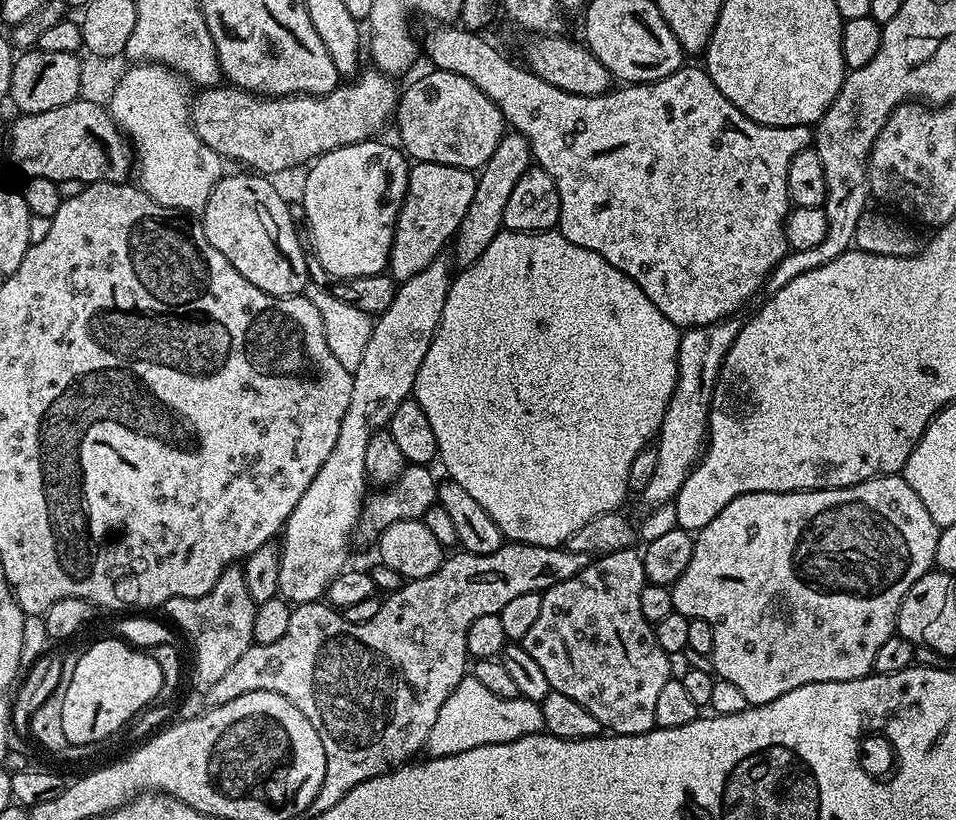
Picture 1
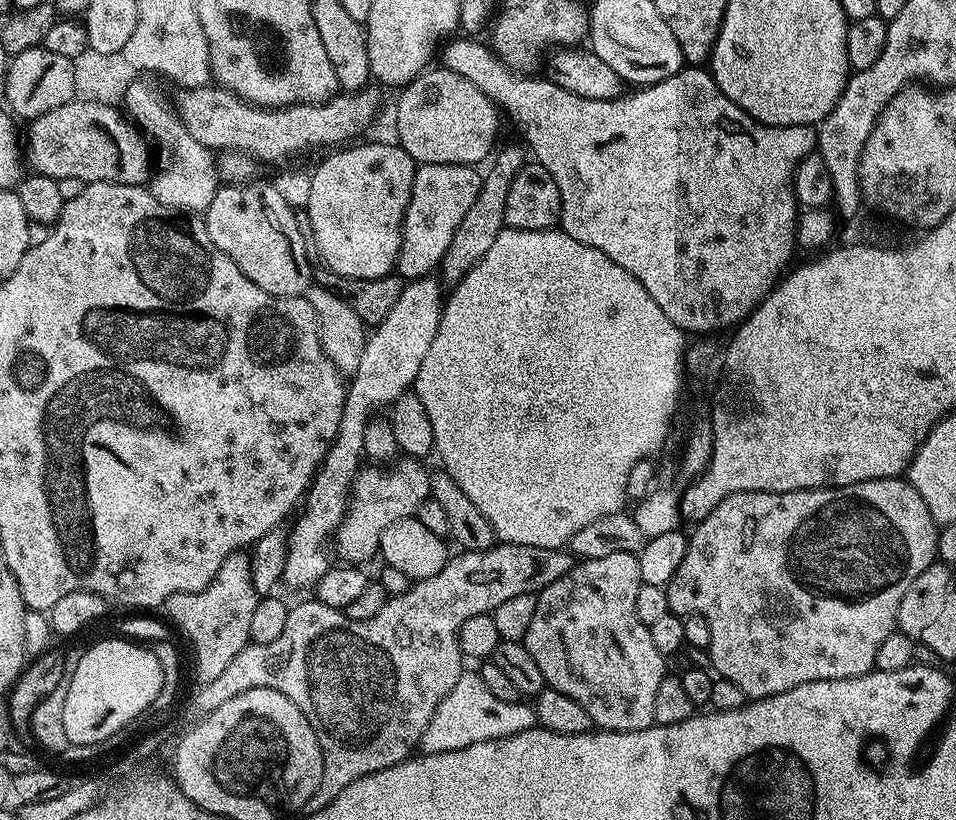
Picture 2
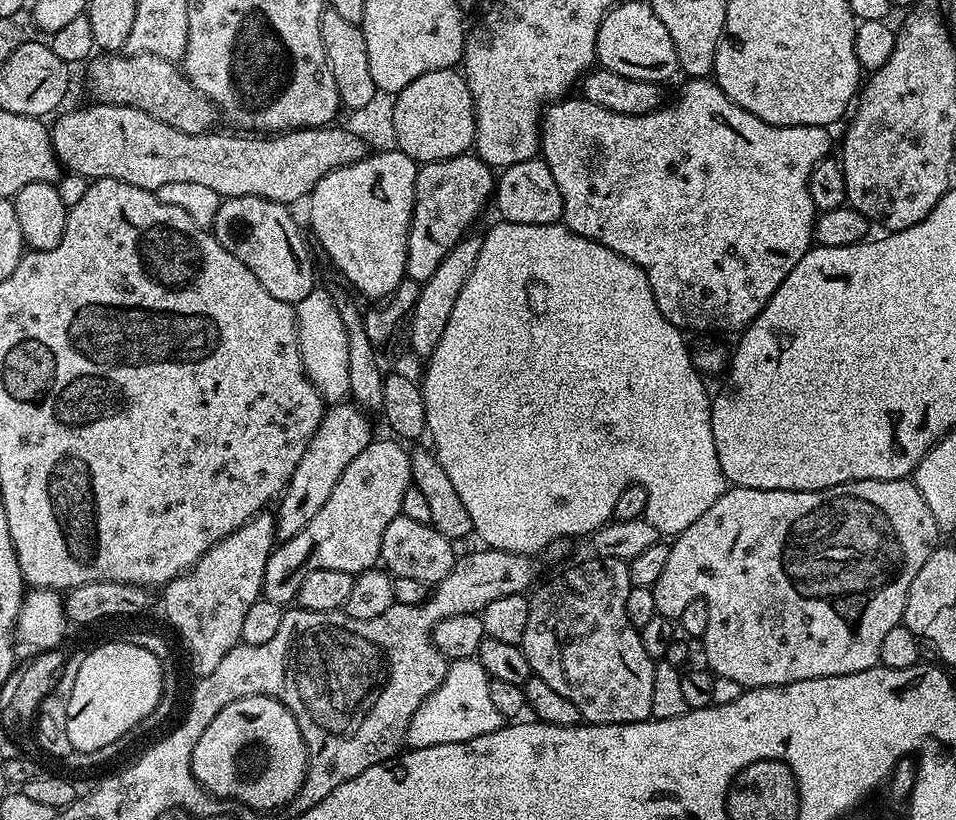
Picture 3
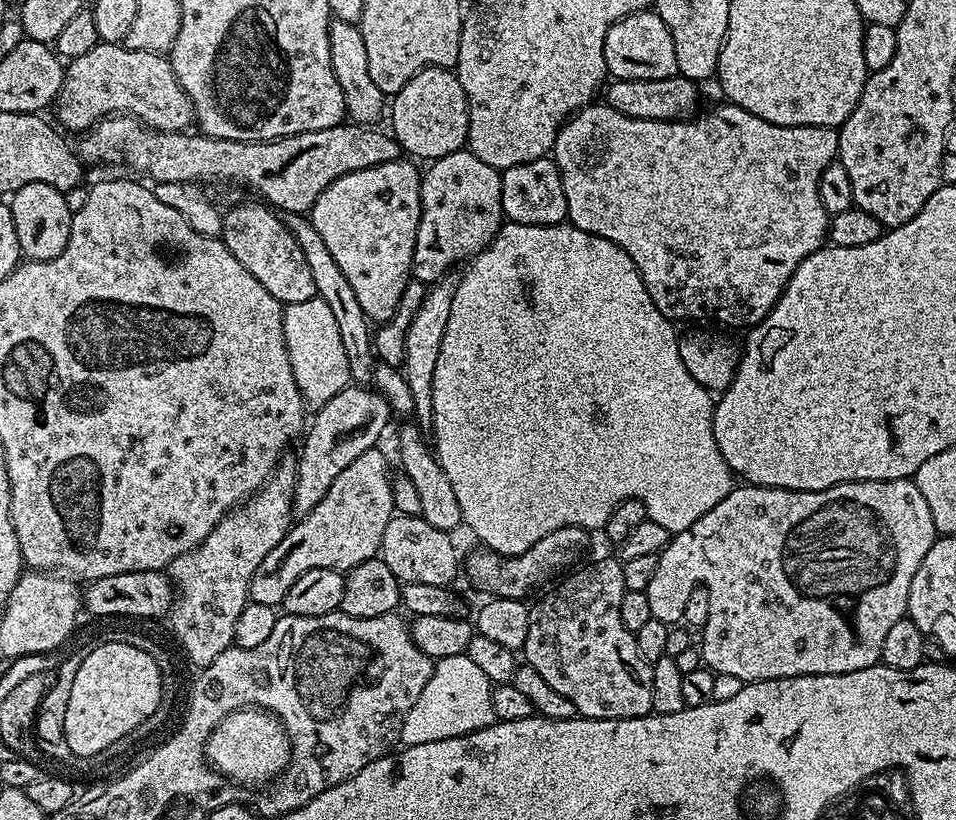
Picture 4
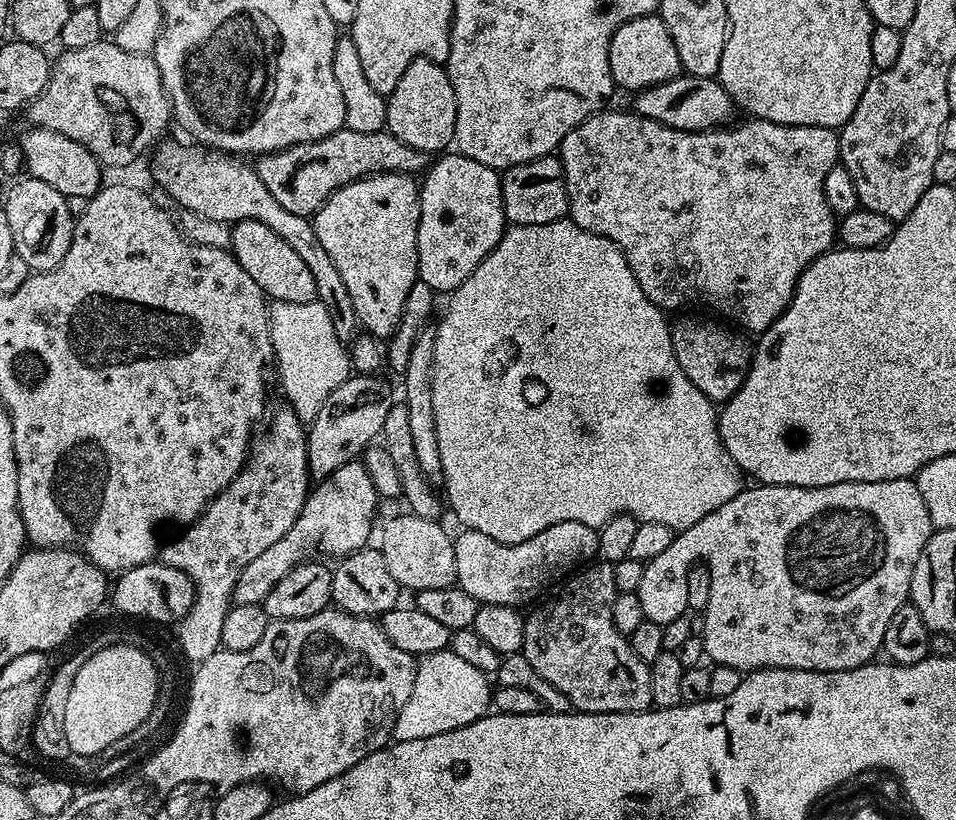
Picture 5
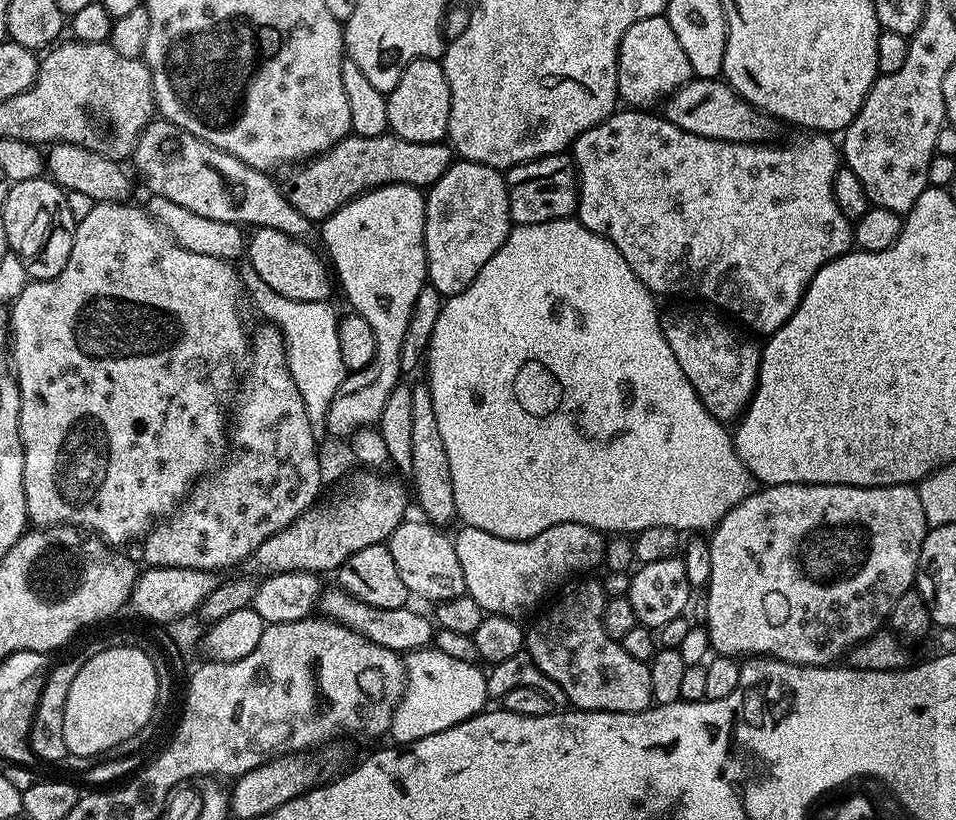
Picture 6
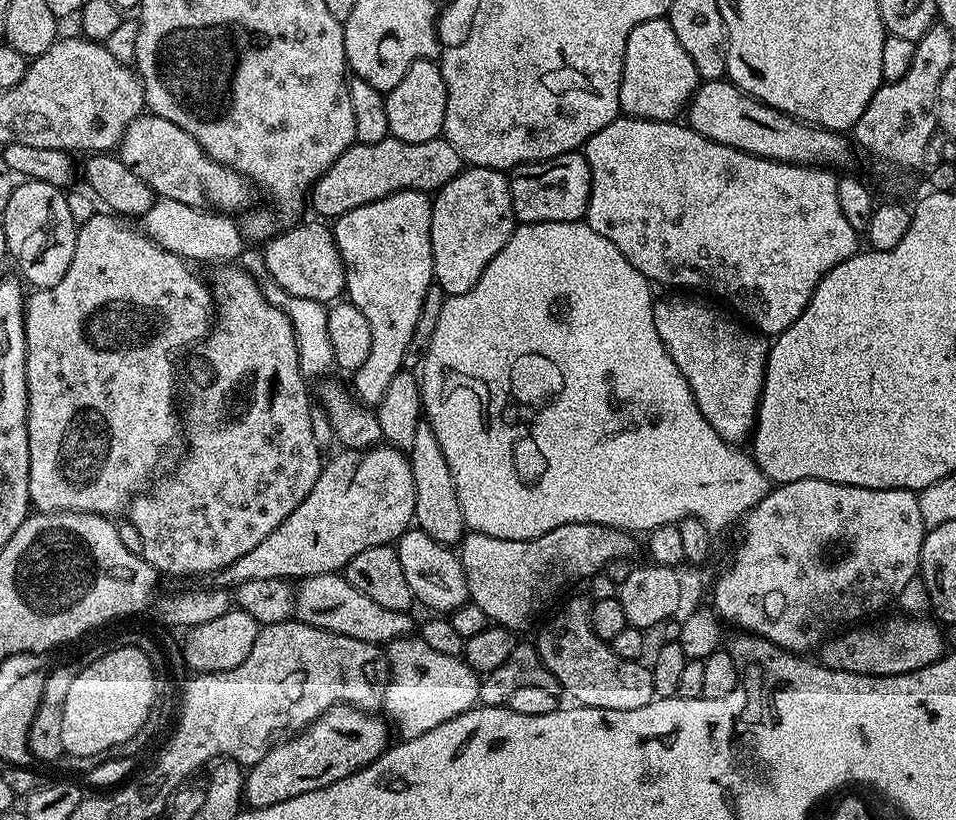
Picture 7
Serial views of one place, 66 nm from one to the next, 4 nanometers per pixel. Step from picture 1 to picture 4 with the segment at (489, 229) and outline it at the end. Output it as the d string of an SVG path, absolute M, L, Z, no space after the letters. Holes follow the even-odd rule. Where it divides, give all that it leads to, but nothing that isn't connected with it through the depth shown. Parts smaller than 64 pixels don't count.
M449 274L427 285L422 298L422 306L406 332L406 358L402 369L406 378L406 386L410 386L410 394L414 394L414 416L421 429L432 427L432 387L434 386L434 370L438 366L438 353L442 351L442 338L446 334L446 321L450 318L450 305L454 303L454 290L458 290L460 276Z

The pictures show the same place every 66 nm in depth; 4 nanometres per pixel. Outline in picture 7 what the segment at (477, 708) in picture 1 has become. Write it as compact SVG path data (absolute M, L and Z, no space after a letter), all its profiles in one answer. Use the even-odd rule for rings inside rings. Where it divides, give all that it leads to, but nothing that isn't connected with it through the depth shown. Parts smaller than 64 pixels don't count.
M405 638L393 640L387 645L386 659L390 679L384 686L384 698L389 712L387 715L395 731L396 728L400 731L398 734L400 740L418 738L426 734L426 730L434 730L434 726L442 726L442 722L450 722L450 718L458 718L458 714L477 707L480 699L481 677L473 672L461 657L441 654L433 650L431 646L426 646L426 642L422 642L419 638Z

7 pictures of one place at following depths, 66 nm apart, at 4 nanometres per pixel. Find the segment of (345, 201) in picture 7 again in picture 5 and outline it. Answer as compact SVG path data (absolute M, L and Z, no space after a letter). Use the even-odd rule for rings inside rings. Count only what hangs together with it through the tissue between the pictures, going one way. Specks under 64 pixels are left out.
M343 127L321 140L295 144L280 152L265 152L255 161L254 167L266 190L274 194L281 206L286 206L290 214L311 218L329 196L350 182L376 176L379 172L420 174L429 164L429 153L406 146L406 142L390 131L361 134L359 130Z

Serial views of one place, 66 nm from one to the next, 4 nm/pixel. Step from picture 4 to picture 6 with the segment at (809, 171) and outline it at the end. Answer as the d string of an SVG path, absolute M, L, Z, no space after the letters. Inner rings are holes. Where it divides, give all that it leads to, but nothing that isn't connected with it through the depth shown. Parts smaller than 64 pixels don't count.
M617 110L598 126L586 130L573 142L570 149L578 181L575 215L580 224L594 234L606 237L620 251L622 258L626 258L630 270L634 270L634 274L638 274L641 282L657 297L676 296L679 292L688 292L693 288L704 299L701 301L715 306L729 317L737 316L741 325L749 324L753 328L753 333L777 332L790 318L790 314L794 314L798 302L802 302L804 291L810 286L814 274L818 274L818 270L826 266L826 262L844 255L854 244L853 221L847 220L842 210L838 210L838 202L834 202L834 174L842 166L842 152L837 141L835 144L832 141L835 139L828 134L800 134L797 140L780 144L777 148L771 148L773 145L768 142L739 144L690 134L665 120L663 115L651 116L653 113L648 110L624 111L628 112Z

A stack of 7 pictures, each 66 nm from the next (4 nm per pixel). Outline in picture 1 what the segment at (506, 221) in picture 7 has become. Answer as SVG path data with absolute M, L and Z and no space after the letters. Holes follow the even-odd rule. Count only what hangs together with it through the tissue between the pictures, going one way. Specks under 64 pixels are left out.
M416 162L409 167L406 194L396 219L394 242L388 255L387 271L393 280L403 282L414 278L418 270L426 270L426 266L430 266L430 262L445 251L446 245L455 237L462 218L466 218L466 210L470 210L475 189L476 176L467 168L434 162Z

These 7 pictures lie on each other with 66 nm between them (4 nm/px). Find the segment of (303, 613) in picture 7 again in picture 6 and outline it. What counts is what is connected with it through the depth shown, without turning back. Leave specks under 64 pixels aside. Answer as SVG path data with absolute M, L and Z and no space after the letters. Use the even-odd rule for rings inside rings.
M339 586L325 587L320 593L319 611L329 620L346 626L355 632L361 632L378 646L389 648L401 654L416 652L420 648L429 647L434 640L434 624L420 612L415 612L412 606L382 610L378 606L370 606L358 598L354 598ZM324 611L324 612L323 612Z

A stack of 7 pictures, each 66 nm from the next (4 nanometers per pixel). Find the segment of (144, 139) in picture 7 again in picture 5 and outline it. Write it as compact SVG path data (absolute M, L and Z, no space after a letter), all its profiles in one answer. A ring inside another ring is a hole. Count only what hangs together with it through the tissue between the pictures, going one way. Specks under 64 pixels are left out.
M161 139L151 153L155 187L170 194L170 198L174 198L179 207L196 212L202 218L214 218L214 222L229 226L239 220L257 220L270 226L274 234L290 242L298 258L302 258L302 262L306 262L306 266L314 274L316 299L322 302L322 306L326 306L326 310L330 310L330 322L334 322L334 332L345 346L351 345L358 335L360 319L358 314L354 314L354 302L346 291L346 282L342 282L342 274L338 274L338 266L334 266L330 254L326 254L326 249L322 247L322 242L318 242L318 234L314 234L311 219L290 214L286 206L281 206L275 200L274 194L266 190L262 178L258 178L251 163L243 164L240 161L243 159L219 150L193 146L191 143L179 144L176 140L168 139Z

